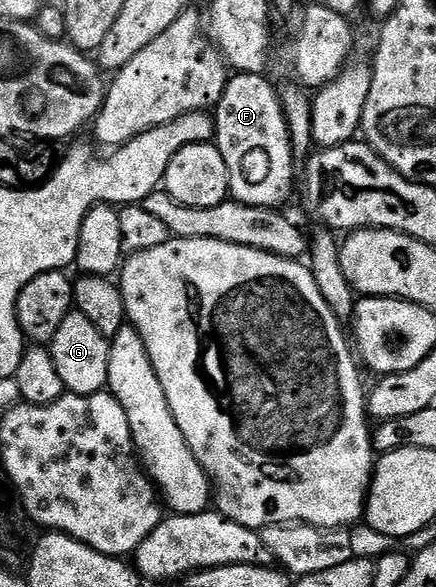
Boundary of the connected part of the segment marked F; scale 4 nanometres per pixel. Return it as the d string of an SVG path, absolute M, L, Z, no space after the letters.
M233 73L214 107L216 136L214 145L226 160L228 192L235 201L274 210L292 194L292 177L297 177L292 137L284 115L281 91L267 82L264 74Z

